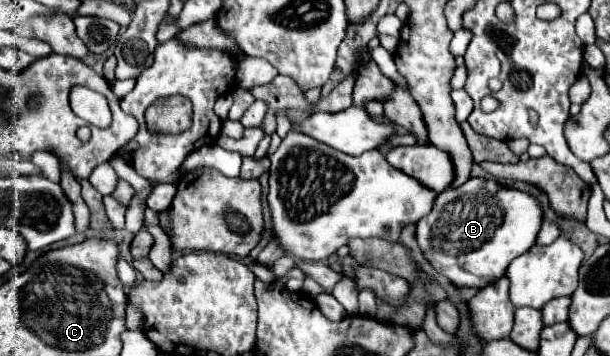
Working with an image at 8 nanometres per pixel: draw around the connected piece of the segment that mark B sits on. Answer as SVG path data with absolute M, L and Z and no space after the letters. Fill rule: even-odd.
M470 177L464 185L456 189L446 189L436 197L430 215L426 215L426 219L420 219L416 223L416 241L424 257L430 261L430 265L440 275L448 277L456 287L482 289L498 281L504 275L510 261L526 253L534 245L540 223L542 223L542 209L532 195L516 189L506 189L498 185L494 179Z

